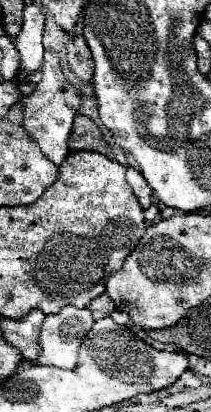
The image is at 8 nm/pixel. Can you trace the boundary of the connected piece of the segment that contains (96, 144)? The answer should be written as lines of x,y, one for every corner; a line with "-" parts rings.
78,114
74,118
74,126
72,126
72,132
68,138
68,150
70,152
94,150
94,152
100,152
100,154
112,158
112,148
102,138
100,128
88,116
82,116
82,114

